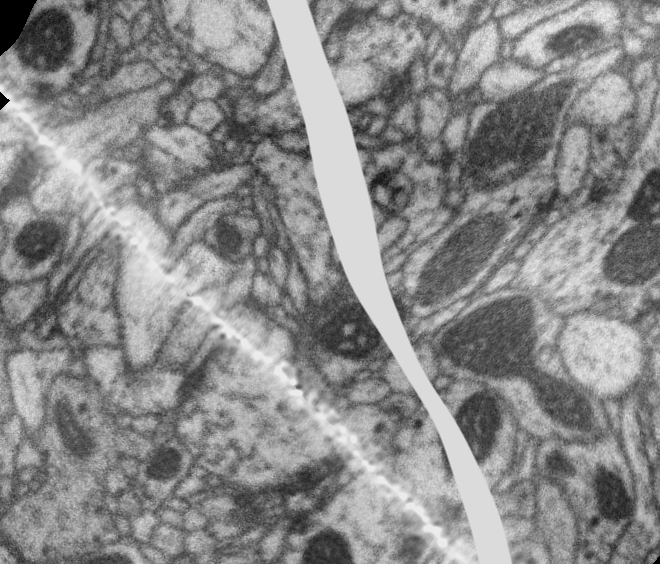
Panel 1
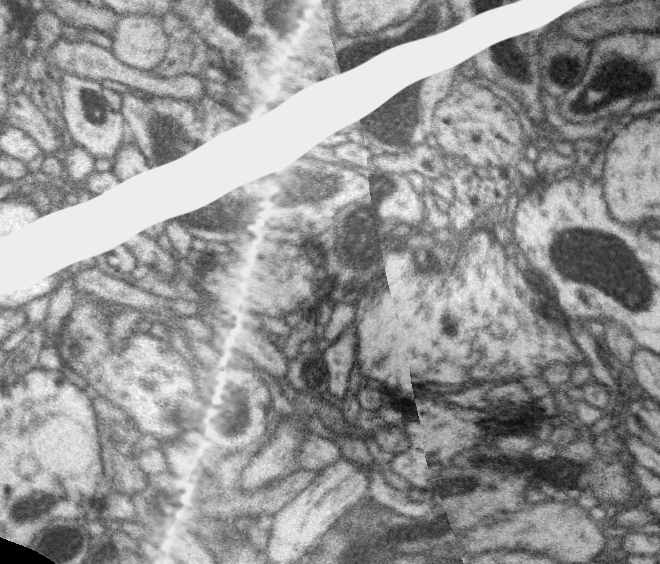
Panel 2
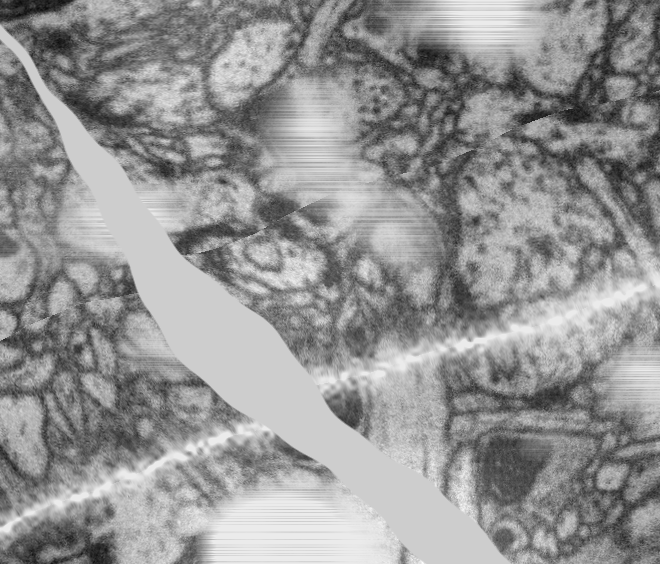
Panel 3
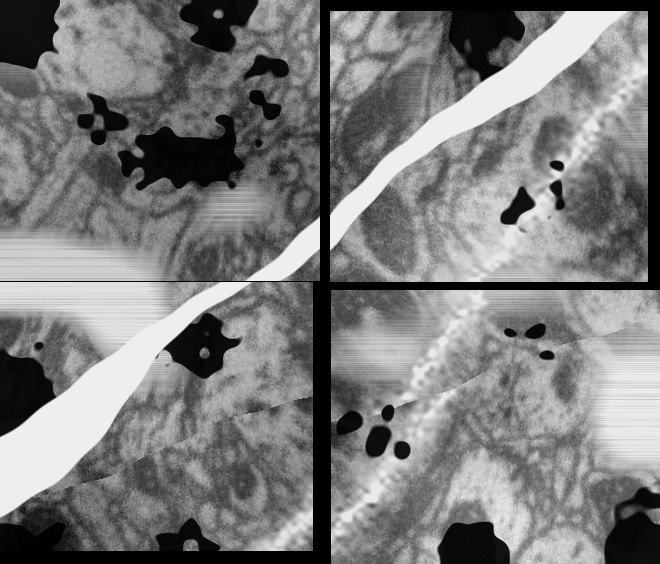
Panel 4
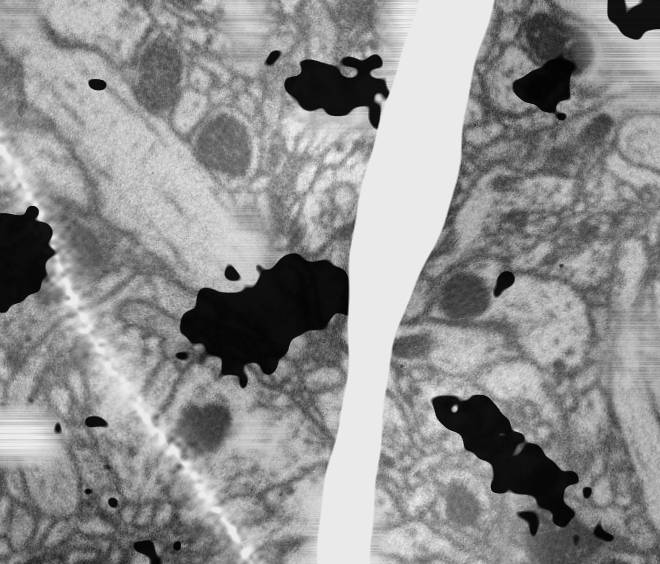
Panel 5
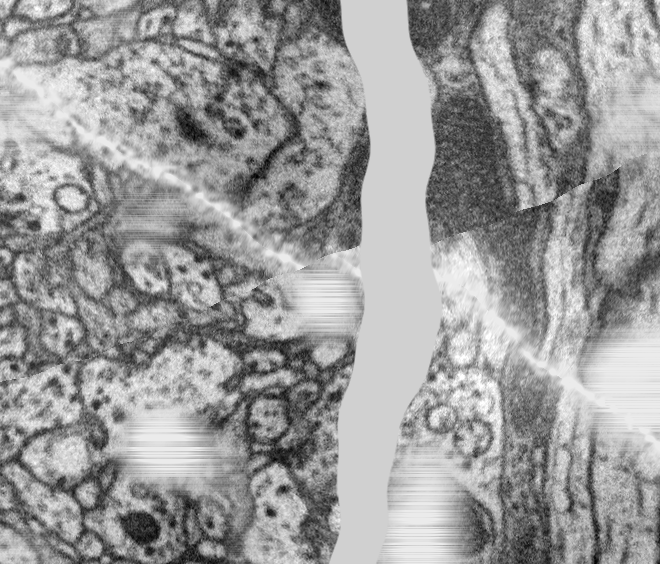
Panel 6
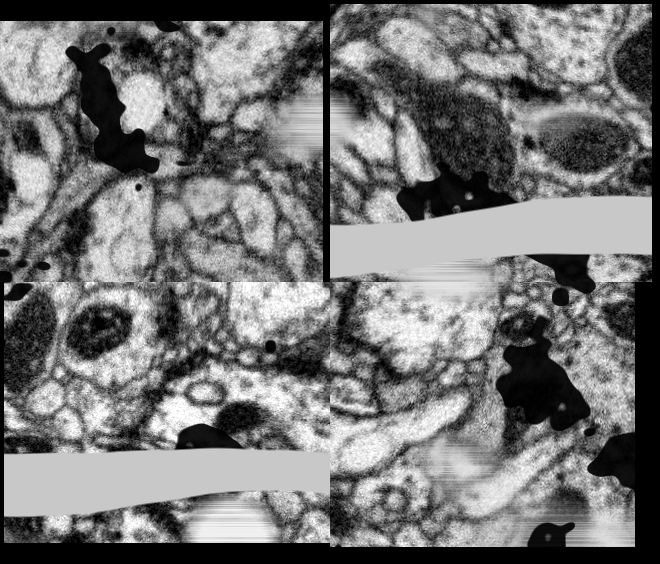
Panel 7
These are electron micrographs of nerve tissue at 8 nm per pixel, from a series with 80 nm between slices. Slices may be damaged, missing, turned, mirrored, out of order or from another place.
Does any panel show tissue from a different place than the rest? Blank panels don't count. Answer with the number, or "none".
6

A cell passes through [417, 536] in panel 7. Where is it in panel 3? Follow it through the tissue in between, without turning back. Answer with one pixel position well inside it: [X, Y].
[543, 539]

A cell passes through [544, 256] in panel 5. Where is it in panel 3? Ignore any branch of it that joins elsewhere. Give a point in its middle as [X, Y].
[202, 145]

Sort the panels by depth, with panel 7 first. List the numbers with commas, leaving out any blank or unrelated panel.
7, 1, 4, 2, 3, 5

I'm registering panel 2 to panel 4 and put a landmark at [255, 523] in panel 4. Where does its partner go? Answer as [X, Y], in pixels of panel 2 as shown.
[553, 402]

